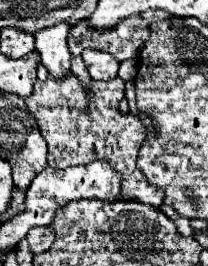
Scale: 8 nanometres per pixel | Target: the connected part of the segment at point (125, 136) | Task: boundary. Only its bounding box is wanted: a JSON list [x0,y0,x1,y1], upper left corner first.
[25,72,161,206]

